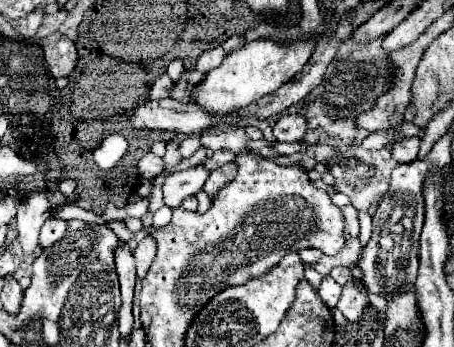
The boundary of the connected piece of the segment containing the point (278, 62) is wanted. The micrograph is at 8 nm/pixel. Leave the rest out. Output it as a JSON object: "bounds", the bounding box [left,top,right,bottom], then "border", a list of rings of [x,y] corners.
{"bounds":[193,39,315,115],"border":[[[257,39],[243,45],[239,51],[233,51],[225,57],[223,65],[207,73],[207,79],[193,91],[195,101],[205,107],[211,115],[229,115],[239,107],[255,103],[259,97],[273,93],[283,83],[293,79],[301,67],[309,61],[315,51],[315,39],[301,39],[295,43],[281,45],[273,39]]]}

